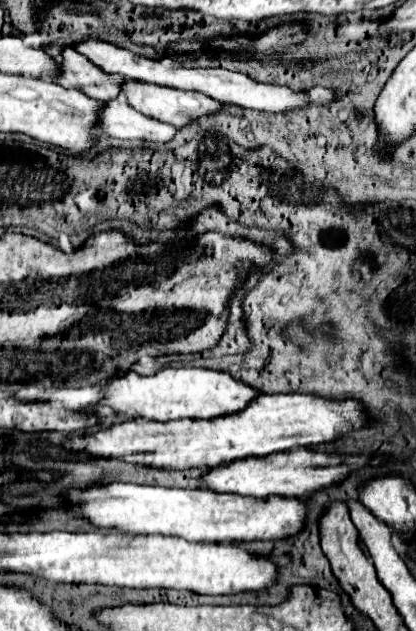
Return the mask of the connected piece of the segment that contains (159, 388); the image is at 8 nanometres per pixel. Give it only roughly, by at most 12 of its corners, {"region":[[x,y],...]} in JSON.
{"region":[[211,369],[115,375],[101,401],[141,419],[239,413],[261,391]]}

